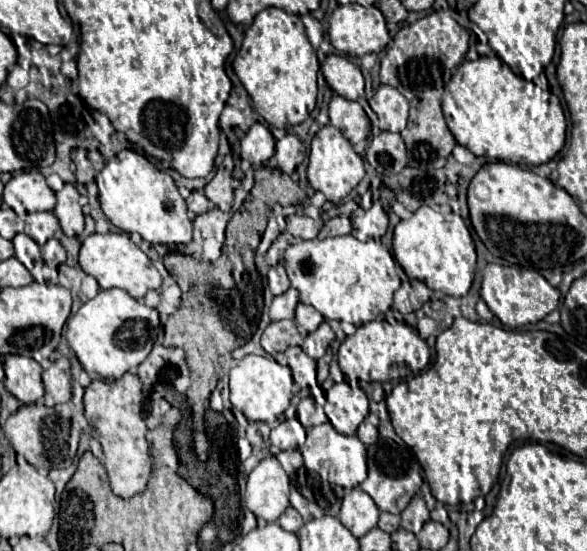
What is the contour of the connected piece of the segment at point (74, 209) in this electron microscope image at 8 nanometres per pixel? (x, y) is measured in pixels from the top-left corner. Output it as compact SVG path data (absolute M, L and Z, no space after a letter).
M65 184L61 192L57 192L57 206L53 214L59 218L61 228L67 236L81 236L85 228L85 218L79 204L79 192L73 184Z

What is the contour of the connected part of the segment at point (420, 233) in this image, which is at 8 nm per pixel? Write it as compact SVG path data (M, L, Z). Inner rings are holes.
M421 206L409 220L401 220L395 226L393 254L409 278L425 282L431 290L459 298L471 288L475 272L475 242L459 214L441 214L429 206Z

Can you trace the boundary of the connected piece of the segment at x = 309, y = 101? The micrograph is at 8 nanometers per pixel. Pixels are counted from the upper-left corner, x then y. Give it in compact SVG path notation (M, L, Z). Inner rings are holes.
M281 8L261 10L245 32L243 46L233 60L233 70L251 96L255 110L275 128L301 124L315 108L319 62L297 14Z

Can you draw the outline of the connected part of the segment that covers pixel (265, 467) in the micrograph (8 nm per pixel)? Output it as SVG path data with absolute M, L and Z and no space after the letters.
M277 458L261 460L247 478L247 508L267 522L275 522L289 508L289 476Z

